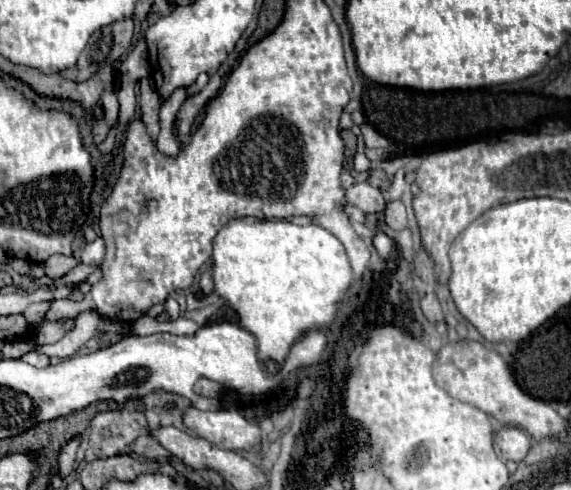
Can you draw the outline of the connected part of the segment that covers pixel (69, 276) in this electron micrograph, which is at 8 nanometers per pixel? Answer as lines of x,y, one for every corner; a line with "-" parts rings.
78,263
78,267
76,269
72,269
70,273
66,273
64,277
60,277
58,281
56,281
56,287
60,287
60,285
66,285
66,283
78,283
78,281
84,281
92,271
96,271
98,267
96,265
86,265
86,263

